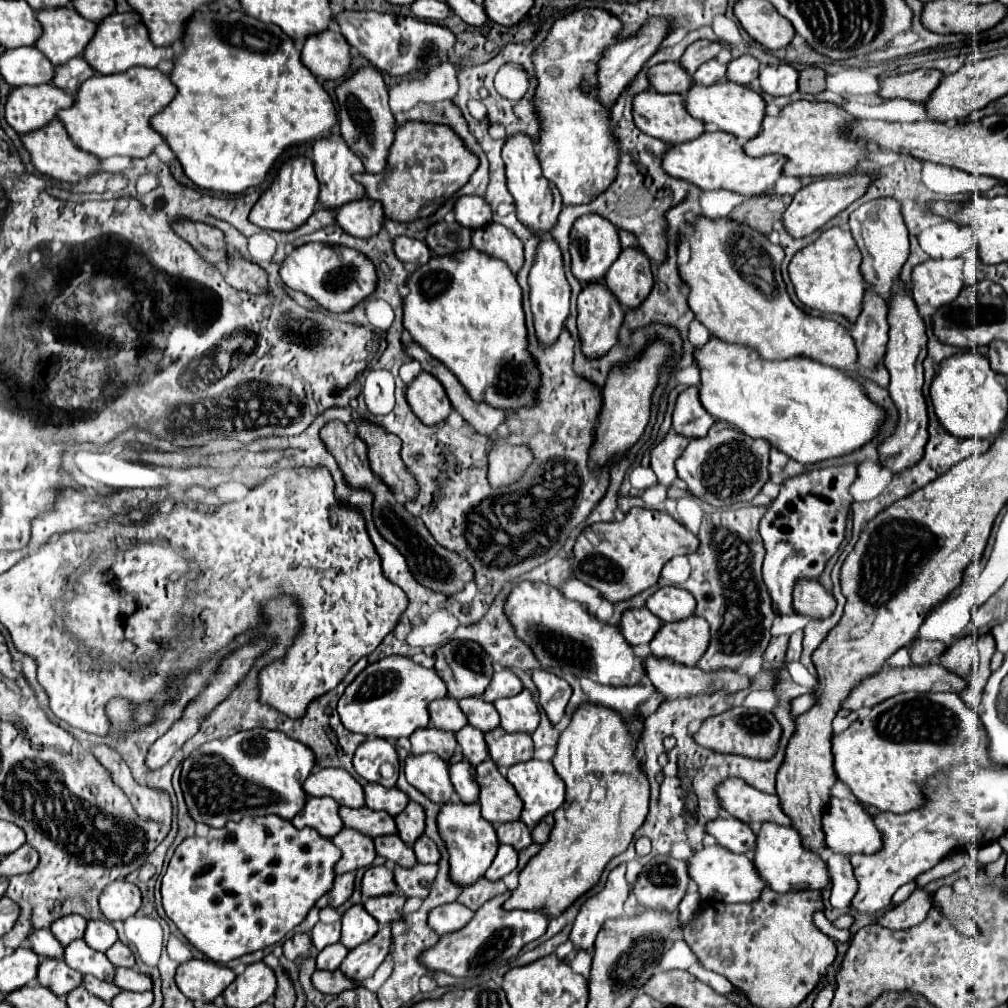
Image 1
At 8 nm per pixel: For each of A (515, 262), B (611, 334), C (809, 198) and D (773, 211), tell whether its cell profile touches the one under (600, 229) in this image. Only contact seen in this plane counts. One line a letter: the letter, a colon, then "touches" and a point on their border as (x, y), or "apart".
A: apart
B: touches (592, 282)
C: apart
D: apart

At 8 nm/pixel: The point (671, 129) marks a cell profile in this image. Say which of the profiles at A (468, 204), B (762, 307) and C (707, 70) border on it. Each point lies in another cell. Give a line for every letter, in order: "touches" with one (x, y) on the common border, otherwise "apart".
A: apart
B: apart
C: apart

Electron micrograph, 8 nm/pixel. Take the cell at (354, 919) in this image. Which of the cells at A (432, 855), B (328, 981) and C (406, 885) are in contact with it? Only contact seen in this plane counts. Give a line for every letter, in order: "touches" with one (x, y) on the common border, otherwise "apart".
A: apart
B: apart
C: apart

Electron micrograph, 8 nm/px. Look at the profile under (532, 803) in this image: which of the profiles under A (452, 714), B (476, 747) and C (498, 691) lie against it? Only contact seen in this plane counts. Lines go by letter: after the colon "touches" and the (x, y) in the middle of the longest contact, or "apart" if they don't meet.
A: apart
B: apart
C: apart

